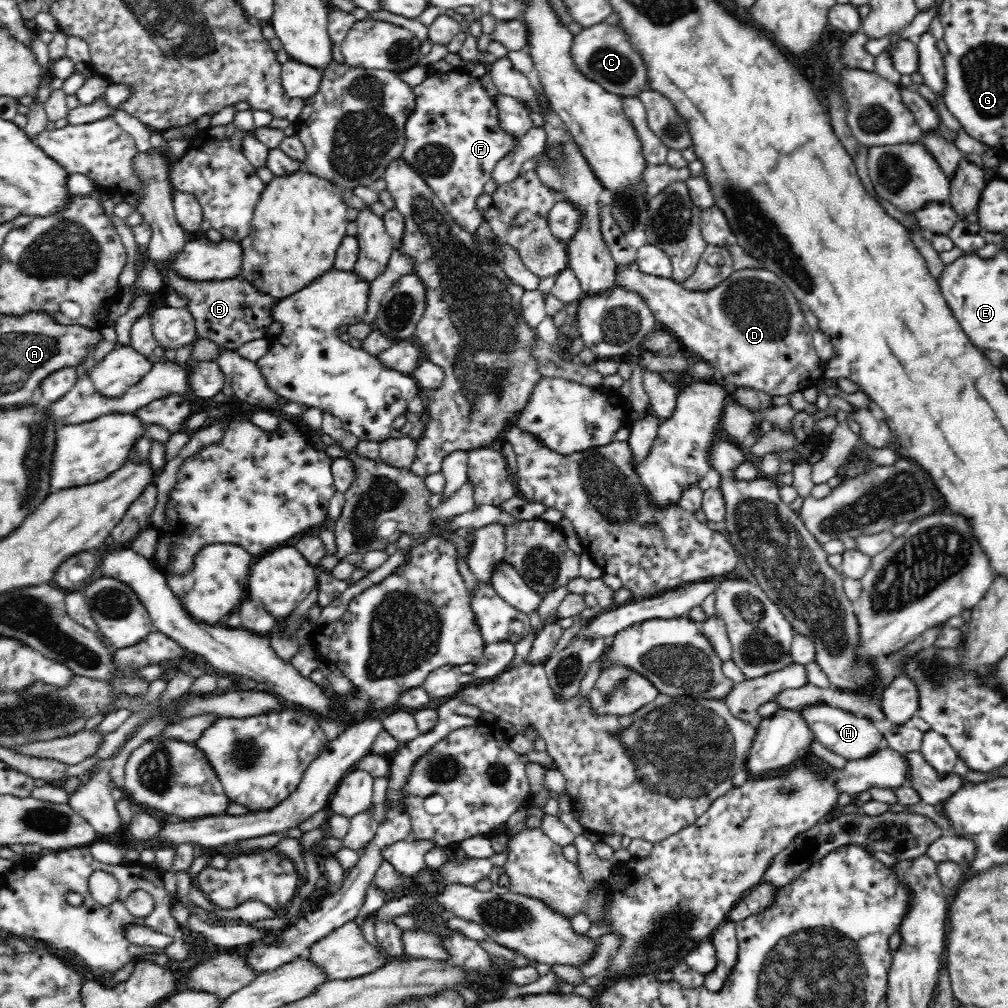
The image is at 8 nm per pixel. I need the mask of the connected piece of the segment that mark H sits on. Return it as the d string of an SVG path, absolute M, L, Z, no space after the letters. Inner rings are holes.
M826 702L806 704L806 706L802 706L798 710L810 727L815 741L820 742L828 750L844 756L848 761L865 757L878 748L878 739L881 735L872 723L870 723L870 719L860 711L852 713L852 711L837 708Z

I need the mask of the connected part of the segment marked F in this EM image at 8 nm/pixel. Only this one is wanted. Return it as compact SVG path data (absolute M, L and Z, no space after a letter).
M463 70L432 72L412 88L412 93L416 96L416 106L405 124L406 145L402 159L427 182L459 226L474 233L483 221L482 212L475 207L475 200L482 194L484 184L491 179L492 169L517 150L521 138L511 136L503 130L495 99L486 92L479 78L474 78Z

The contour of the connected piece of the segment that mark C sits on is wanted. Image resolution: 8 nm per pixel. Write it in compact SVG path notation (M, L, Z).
M600 24L582 29L570 45L573 65L586 79L596 82L606 92L620 97L638 96L647 87L646 71L639 54L631 47L619 25Z

